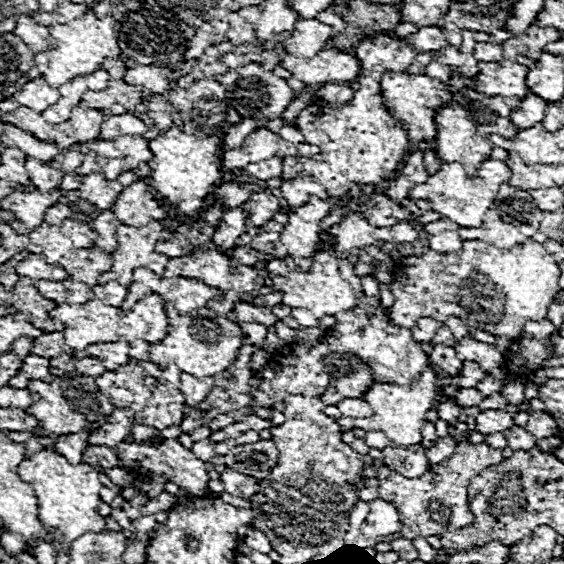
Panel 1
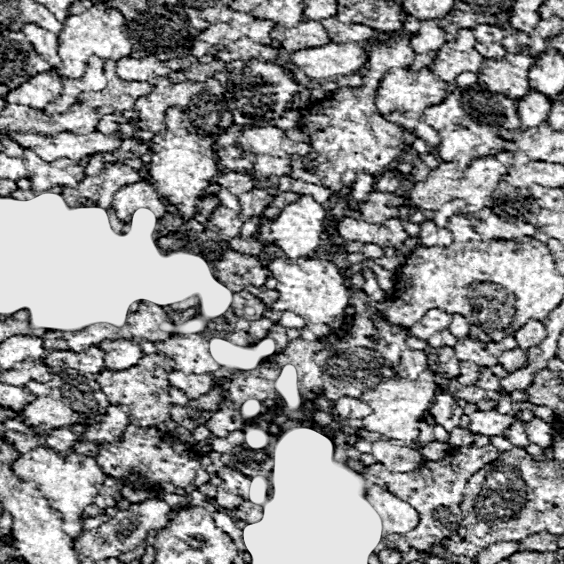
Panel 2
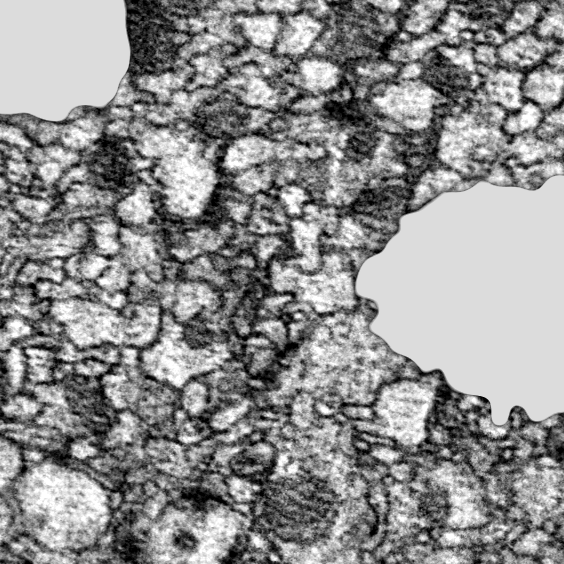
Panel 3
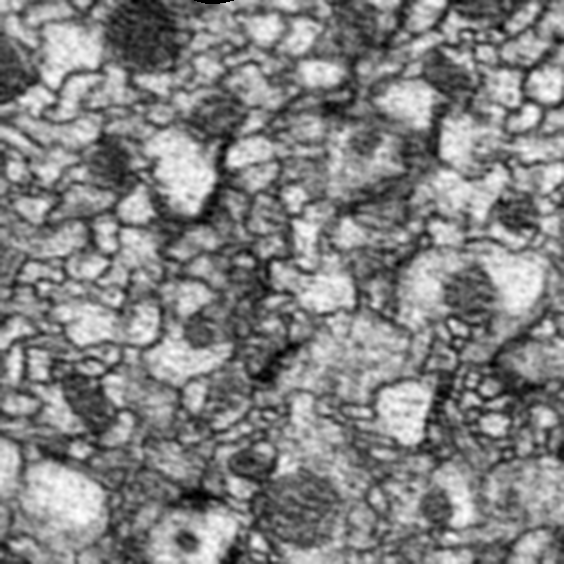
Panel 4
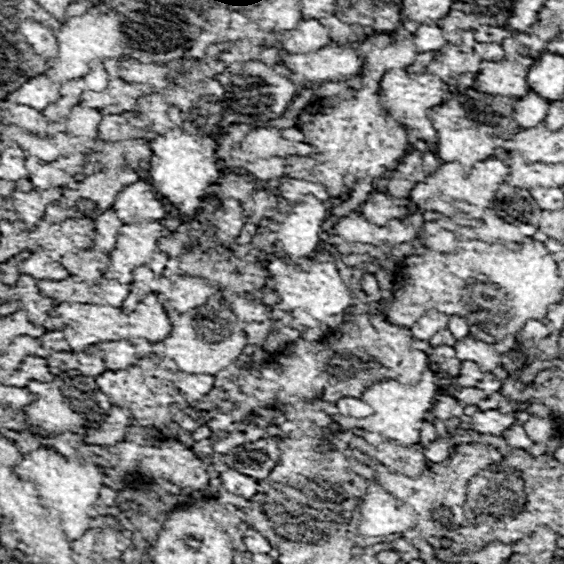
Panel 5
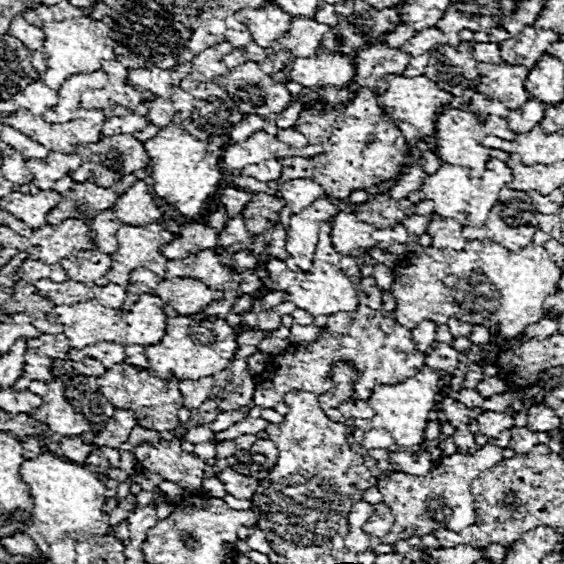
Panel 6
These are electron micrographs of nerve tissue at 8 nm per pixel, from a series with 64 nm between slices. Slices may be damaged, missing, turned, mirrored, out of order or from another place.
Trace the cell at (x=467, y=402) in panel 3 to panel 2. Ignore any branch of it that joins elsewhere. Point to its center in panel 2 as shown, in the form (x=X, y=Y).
(x=472, y=395)

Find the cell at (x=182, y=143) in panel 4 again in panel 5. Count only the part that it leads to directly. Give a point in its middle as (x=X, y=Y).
(x=186, y=165)

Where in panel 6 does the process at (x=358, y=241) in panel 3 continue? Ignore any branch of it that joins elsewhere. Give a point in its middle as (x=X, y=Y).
(x=348, y=234)

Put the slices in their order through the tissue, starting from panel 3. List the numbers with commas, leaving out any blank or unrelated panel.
3, 4, 6, 1, 5, 2

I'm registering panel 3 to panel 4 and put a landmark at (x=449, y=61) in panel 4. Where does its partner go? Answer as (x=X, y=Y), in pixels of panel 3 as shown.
(x=449, y=61)

